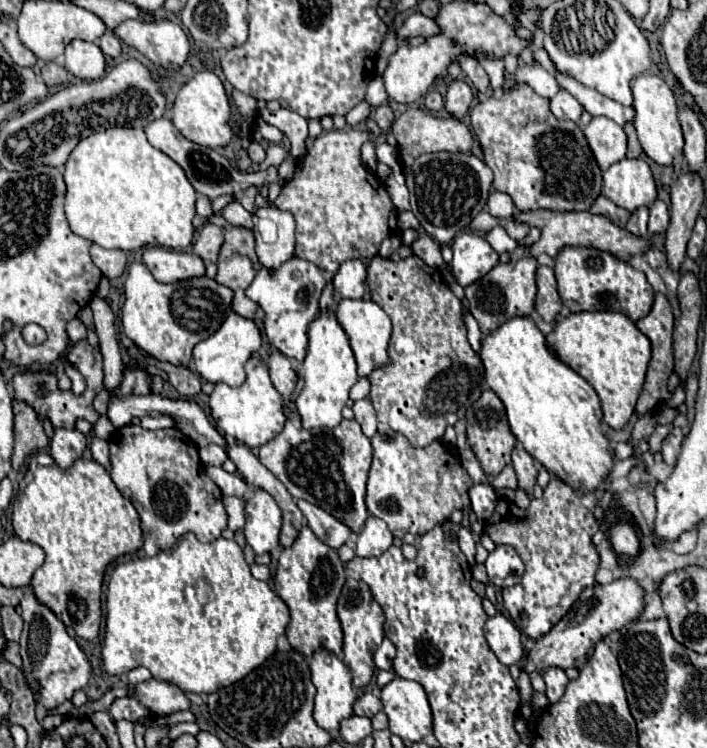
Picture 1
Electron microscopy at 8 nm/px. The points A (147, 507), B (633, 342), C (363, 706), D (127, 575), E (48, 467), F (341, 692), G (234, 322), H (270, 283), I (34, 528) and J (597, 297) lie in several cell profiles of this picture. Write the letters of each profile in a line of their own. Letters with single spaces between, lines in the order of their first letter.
A
B
C
D
E I
F
G
H
J

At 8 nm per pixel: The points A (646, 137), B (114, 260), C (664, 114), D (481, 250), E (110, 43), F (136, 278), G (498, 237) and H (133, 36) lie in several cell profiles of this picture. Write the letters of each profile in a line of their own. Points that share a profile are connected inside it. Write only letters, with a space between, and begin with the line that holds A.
A C
B
D
E
F
G
H

